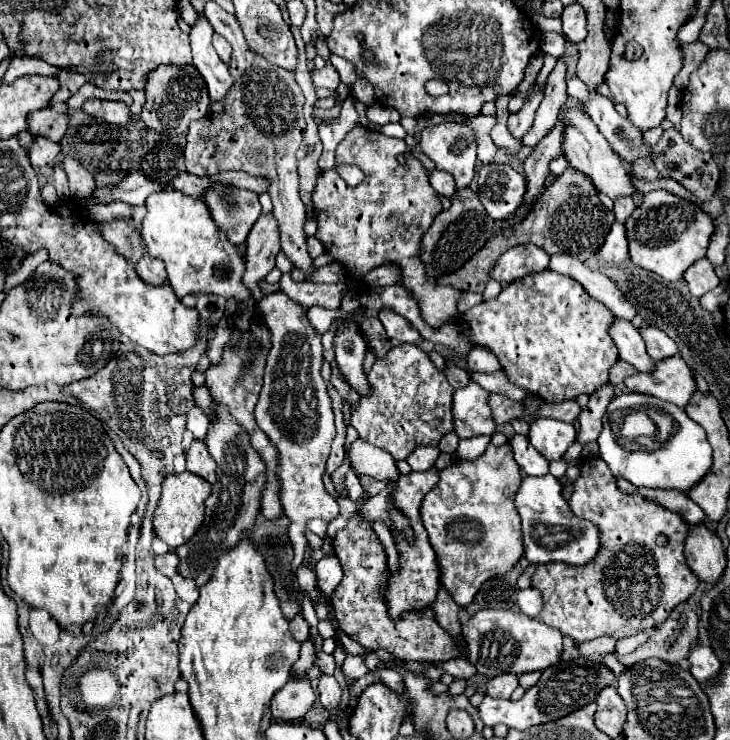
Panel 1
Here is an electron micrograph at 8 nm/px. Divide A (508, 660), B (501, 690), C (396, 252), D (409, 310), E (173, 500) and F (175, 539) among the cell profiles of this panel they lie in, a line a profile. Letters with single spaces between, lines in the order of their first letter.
A
B
C
D
E F

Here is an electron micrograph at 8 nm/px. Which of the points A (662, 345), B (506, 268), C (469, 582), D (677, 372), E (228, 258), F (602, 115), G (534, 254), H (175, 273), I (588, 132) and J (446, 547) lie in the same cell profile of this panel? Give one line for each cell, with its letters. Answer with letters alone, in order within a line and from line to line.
A
B G
C J
D
E H
F
I

